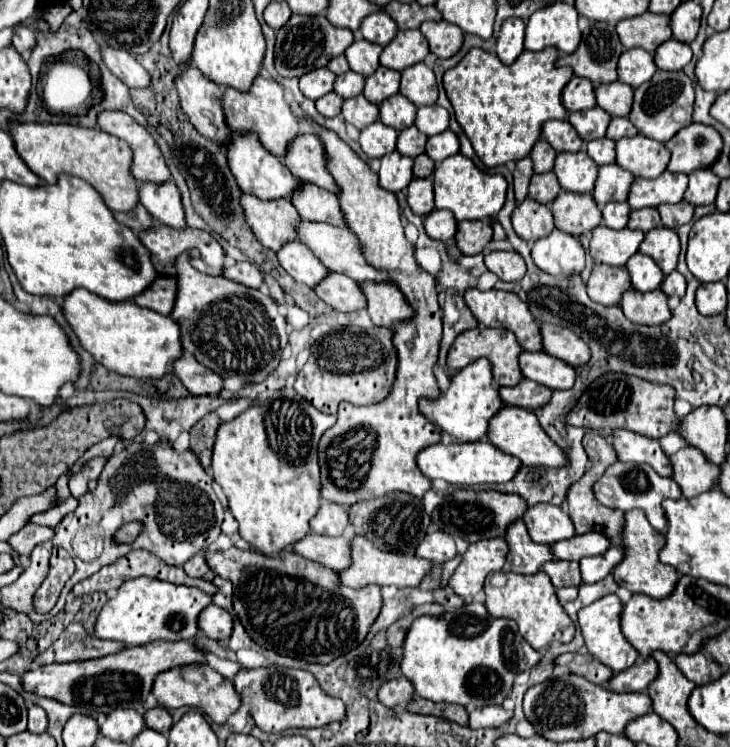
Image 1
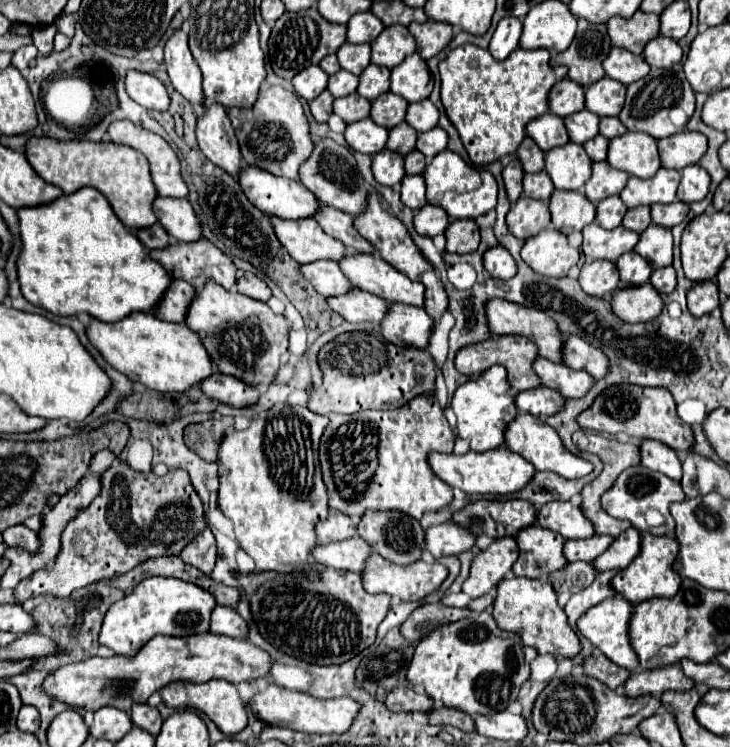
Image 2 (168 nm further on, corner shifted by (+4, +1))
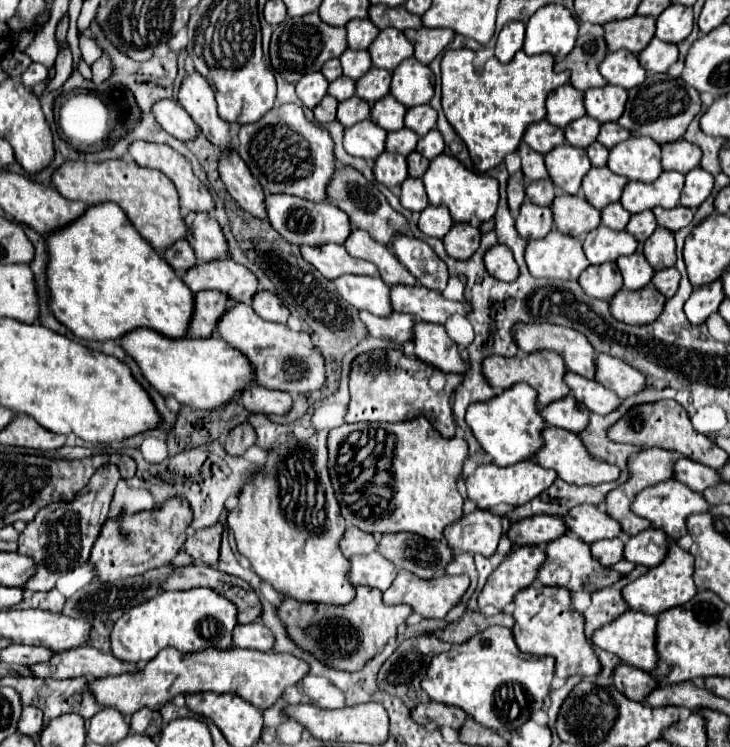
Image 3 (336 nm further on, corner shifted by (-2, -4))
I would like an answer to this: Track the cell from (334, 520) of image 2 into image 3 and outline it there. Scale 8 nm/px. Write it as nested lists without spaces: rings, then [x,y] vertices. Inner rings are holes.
[[[348,526],[340,548],[342,548],[342,554],[346,558],[352,558],[356,554],[370,554],[370,552],[374,552],[378,548],[378,542],[376,542],[376,538],[372,534],[362,532],[362,530],[354,528],[354,526]]]

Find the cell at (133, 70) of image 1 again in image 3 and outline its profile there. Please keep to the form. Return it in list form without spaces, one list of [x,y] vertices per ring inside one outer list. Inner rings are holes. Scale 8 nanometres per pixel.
[[[160,100],[154,106],[154,116],[158,124],[176,140],[190,142],[198,138],[198,126],[176,100]]]

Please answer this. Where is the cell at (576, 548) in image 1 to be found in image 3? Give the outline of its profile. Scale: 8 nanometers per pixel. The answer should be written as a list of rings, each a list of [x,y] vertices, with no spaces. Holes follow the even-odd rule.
[[[612,538],[612,540],[598,540],[592,546],[592,556],[602,562],[602,566],[612,566],[624,558],[624,540],[622,538]]]

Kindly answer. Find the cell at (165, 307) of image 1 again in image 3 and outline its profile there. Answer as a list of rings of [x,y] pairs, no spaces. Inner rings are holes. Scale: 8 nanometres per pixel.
[[[206,290],[196,294],[196,312],[190,322],[190,338],[210,338],[216,332],[216,324],[224,316],[230,296],[218,290]]]

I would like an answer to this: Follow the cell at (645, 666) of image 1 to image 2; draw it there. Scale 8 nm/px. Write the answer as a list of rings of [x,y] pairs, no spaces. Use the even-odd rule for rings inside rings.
[[[666,665],[652,671],[634,671],[624,683],[624,693],[632,697],[660,695],[668,689],[684,691],[688,687],[694,687],[694,683],[682,673],[682,669],[678,665]]]

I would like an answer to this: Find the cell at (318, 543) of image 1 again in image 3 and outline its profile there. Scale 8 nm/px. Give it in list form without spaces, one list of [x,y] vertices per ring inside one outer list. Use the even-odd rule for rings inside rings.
[[[380,552],[366,556],[354,556],[350,560],[350,580],[354,586],[370,586],[378,590],[388,590],[396,578],[396,568]]]

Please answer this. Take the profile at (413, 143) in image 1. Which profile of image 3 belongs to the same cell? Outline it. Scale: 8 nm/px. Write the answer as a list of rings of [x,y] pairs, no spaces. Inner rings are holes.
[[[408,128],[390,132],[386,138],[386,150],[402,154],[402,156],[408,156],[410,152],[414,152],[416,144],[418,144],[418,134],[408,130]]]

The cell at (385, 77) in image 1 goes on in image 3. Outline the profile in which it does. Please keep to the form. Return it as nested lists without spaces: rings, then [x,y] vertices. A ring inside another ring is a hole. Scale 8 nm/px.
[[[370,68],[358,82],[356,82],[356,94],[366,100],[368,104],[374,104],[376,100],[384,98],[390,90],[390,70],[380,70],[380,68]]]

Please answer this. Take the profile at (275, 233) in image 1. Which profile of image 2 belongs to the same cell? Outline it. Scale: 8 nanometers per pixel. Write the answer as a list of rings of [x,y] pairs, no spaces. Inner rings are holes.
[[[272,215],[270,223],[282,247],[298,263],[310,263],[318,259],[338,261],[346,253],[346,247],[334,237],[326,235],[314,217],[290,221],[290,219],[280,219]]]

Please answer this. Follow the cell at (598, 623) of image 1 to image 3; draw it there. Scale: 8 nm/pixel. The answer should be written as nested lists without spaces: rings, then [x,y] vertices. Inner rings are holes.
[[[628,610],[620,618],[616,618],[614,622],[610,622],[610,624],[602,626],[600,630],[596,630],[594,636],[592,636],[592,642],[598,648],[602,648],[602,650],[620,656],[620,660],[624,664],[630,664],[634,668],[642,668],[646,672],[652,672],[656,668],[656,662],[658,662],[658,652],[656,652],[656,618],[650,616],[650,614]]]

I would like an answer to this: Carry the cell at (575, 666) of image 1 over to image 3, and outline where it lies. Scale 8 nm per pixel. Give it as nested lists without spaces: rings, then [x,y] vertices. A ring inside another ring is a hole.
[[[620,664],[614,672],[614,684],[618,692],[622,692],[626,698],[644,702],[652,690],[658,688],[658,682],[650,672],[644,672],[640,668],[632,668],[628,664]]]

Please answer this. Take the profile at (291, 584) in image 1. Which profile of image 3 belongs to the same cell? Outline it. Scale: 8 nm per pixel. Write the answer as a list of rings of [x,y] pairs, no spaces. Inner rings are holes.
[[[366,586],[356,588],[356,598],[346,608],[314,608],[314,604],[298,604],[296,600],[286,600],[286,596],[282,600],[278,616],[286,624],[290,638],[324,664],[342,670],[362,668],[370,656],[374,656],[390,638],[396,636],[398,626],[406,624],[406,618],[412,614],[412,608],[406,604],[386,606],[382,602],[382,592]]]

